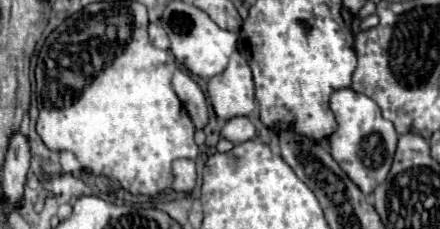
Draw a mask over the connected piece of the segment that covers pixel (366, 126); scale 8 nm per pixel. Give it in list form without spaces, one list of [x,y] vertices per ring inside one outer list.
[[[350,87],[334,91],[330,95],[330,109],[338,123],[336,131],[328,137],[330,155],[332,159],[336,159],[336,163],[340,163],[340,169],[360,187],[360,191],[370,195],[376,189],[376,185],[380,185],[386,179],[390,171],[398,143],[398,133],[394,125],[382,117],[376,101],[352,91]]]

